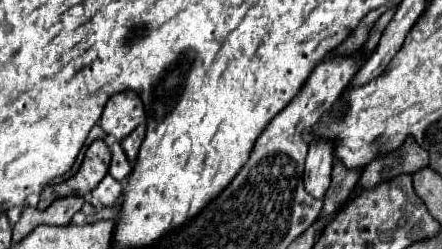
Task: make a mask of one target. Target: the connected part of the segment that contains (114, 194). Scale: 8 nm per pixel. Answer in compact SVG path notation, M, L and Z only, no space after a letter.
M106 175L102 183L92 191L92 203L94 205L114 205L120 199L120 195L122 195L120 183L112 175Z

